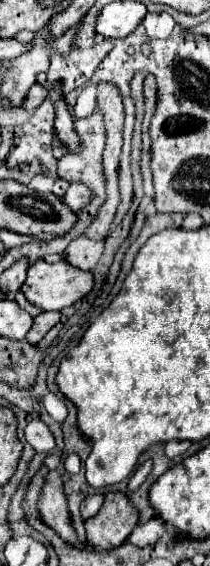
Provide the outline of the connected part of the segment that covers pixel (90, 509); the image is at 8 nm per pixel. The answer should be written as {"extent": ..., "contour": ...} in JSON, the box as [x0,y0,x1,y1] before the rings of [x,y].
{"extent":[80,493,104,519],"contour":[[[102,493],[88,495],[88,497],[82,501],[82,505],[80,505],[80,513],[82,513],[82,517],[88,519],[88,517],[96,515],[96,511],[102,507],[102,503],[104,503],[104,495],[102,495]]]}

